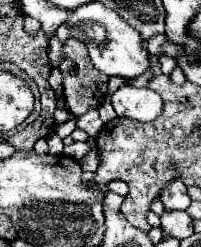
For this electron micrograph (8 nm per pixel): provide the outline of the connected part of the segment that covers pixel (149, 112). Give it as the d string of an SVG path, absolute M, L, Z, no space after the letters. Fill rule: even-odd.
M120 86L112 94L112 106L118 116L150 122L156 120L162 112L162 98L150 88Z

